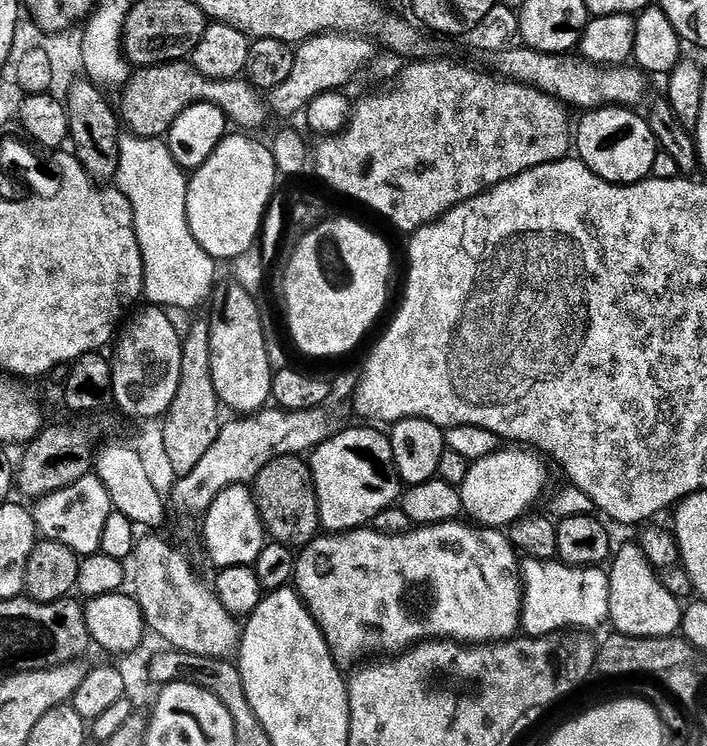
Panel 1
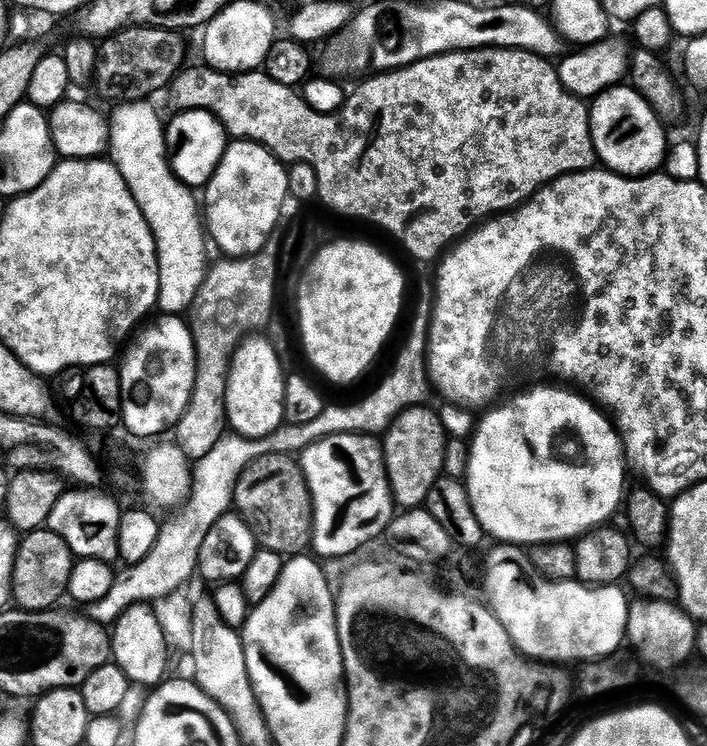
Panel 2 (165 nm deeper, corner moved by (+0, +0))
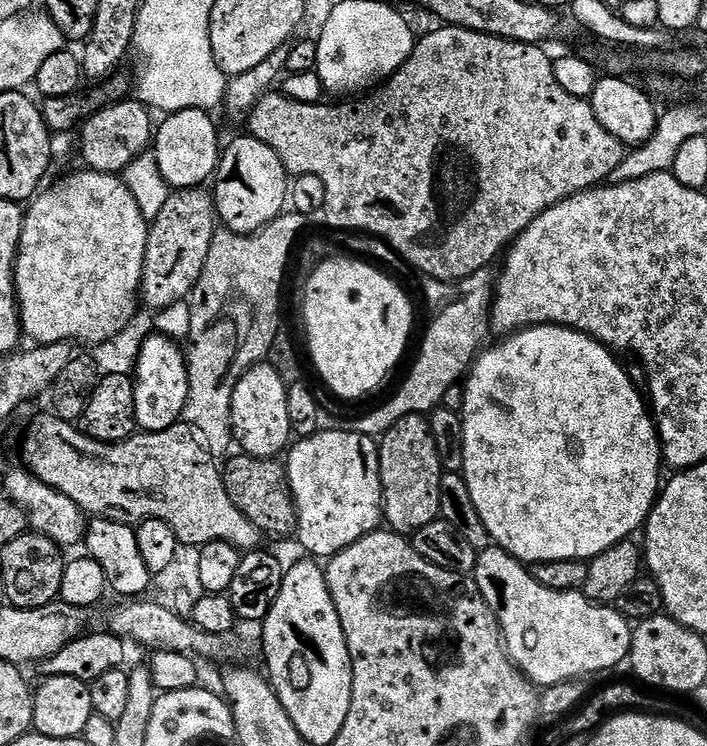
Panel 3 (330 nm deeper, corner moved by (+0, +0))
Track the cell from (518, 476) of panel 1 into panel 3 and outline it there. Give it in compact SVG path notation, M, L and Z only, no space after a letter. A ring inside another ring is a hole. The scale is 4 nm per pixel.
M535 324L532 328L521 328L505 335L501 340L504 340L501 344L496 344L493 348L485 347L477 355L464 384L462 475L466 486L470 486L470 498L474 498L474 506L493 541L525 565L559 560L591 562L598 554L610 550L610 546L639 533L648 523L648 515L662 491L660 432L656 429L656 421L646 403L645 393L636 389L631 374L616 361L619 360L617 353L576 328L564 328L561 324Z

